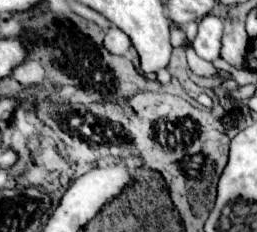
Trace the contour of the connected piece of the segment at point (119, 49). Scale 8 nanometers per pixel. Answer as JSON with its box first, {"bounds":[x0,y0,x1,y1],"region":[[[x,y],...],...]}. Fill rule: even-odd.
{"bounds":[103,26,129,54],"region":[[[115,26],[109,28],[109,30],[105,30],[105,32],[107,32],[105,40],[103,40],[105,50],[109,50],[111,54],[123,54],[123,52],[127,52],[127,48],[129,48],[129,36],[125,32],[121,32]]]}

